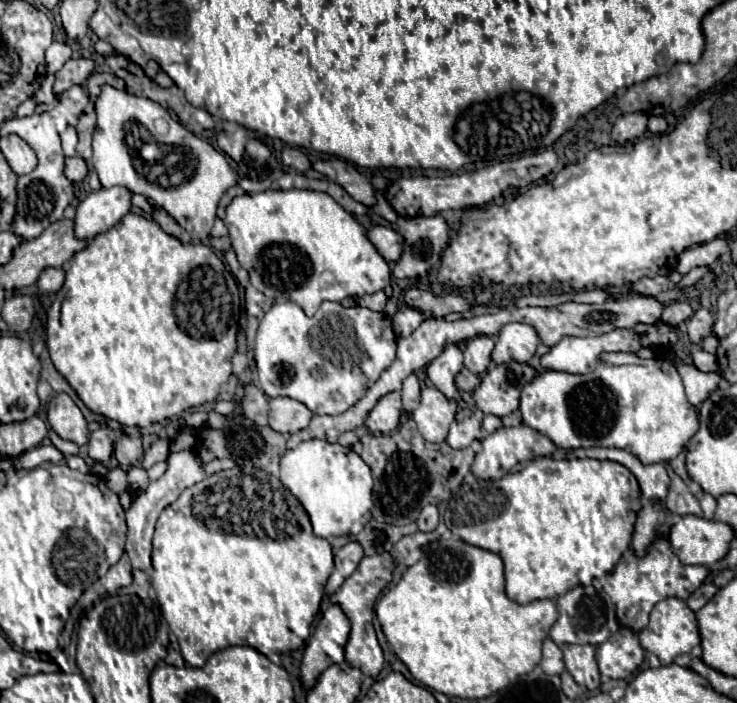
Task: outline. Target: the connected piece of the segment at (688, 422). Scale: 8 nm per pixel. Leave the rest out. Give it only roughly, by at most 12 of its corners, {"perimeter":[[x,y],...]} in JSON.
{"perimeter":[[604,353],[544,371],[522,423],[556,447],[618,447],[644,465],[698,431],[676,367]]}

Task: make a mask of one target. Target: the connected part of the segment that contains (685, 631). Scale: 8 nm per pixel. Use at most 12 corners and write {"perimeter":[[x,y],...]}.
{"perimeter":[[662,599],[638,633],[662,665],[700,645],[686,601]]}

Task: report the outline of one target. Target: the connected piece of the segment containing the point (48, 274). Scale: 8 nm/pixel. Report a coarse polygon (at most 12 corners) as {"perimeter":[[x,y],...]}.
{"perimeter":[[48,267],[38,279],[42,293],[56,293],[64,283],[64,269]]}

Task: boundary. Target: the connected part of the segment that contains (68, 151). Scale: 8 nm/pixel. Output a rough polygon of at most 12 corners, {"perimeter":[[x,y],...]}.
{"perimeter":[[74,127],[61,134],[65,157],[76,155],[78,137]]}

